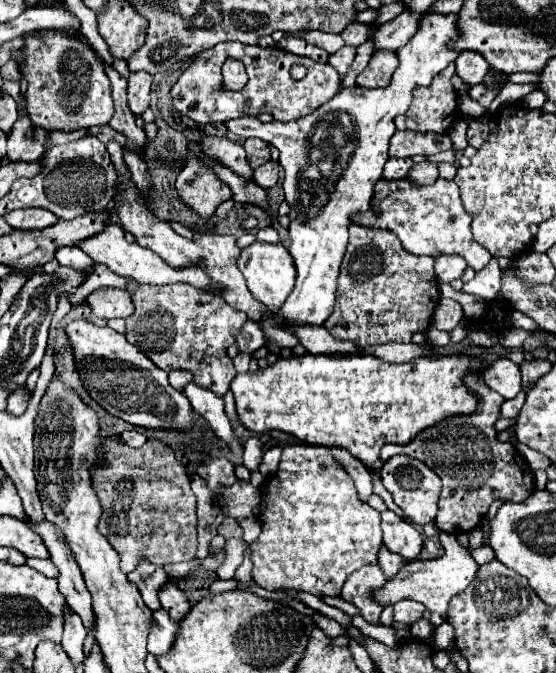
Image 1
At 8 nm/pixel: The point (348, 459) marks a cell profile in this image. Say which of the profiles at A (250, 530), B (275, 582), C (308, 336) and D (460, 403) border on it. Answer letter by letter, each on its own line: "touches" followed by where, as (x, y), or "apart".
A: apart
B: touches (348, 476)
C: apart
D: touches (351, 454)

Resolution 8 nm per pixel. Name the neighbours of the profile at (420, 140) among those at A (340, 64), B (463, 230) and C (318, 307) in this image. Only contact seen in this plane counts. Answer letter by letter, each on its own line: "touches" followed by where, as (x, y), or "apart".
A: apart
B: apart
C: touches (389, 141)

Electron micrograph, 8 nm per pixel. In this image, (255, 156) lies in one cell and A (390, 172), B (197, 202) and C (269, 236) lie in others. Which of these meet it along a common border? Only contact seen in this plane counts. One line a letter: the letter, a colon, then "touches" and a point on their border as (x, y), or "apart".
A: apart
B: apart
C: apart

